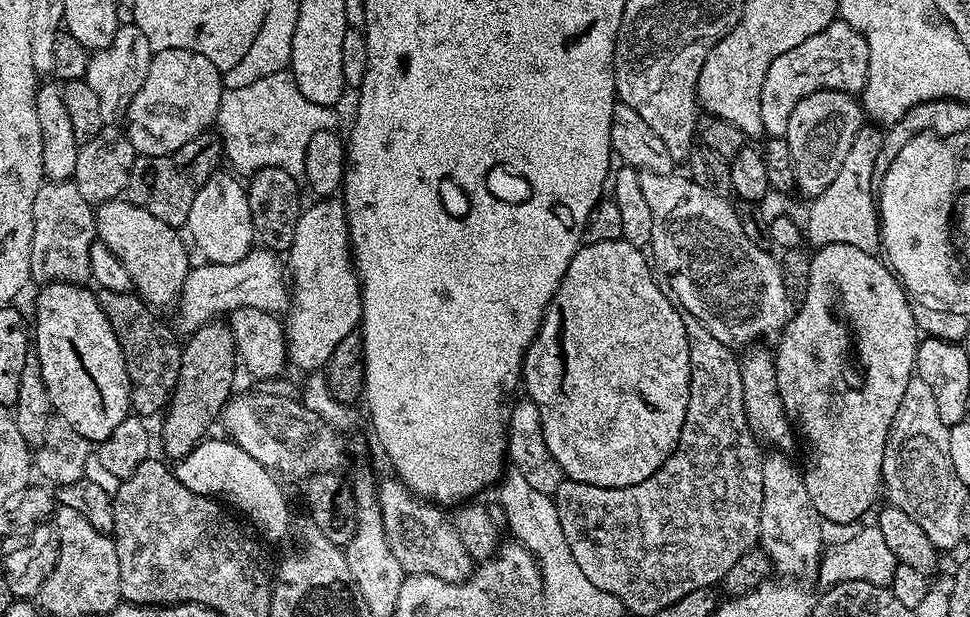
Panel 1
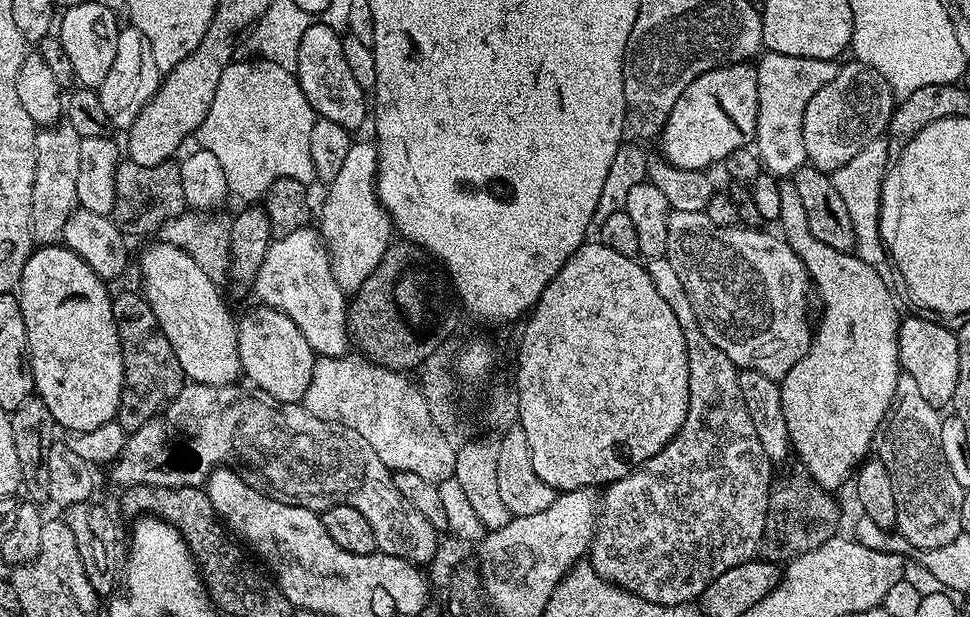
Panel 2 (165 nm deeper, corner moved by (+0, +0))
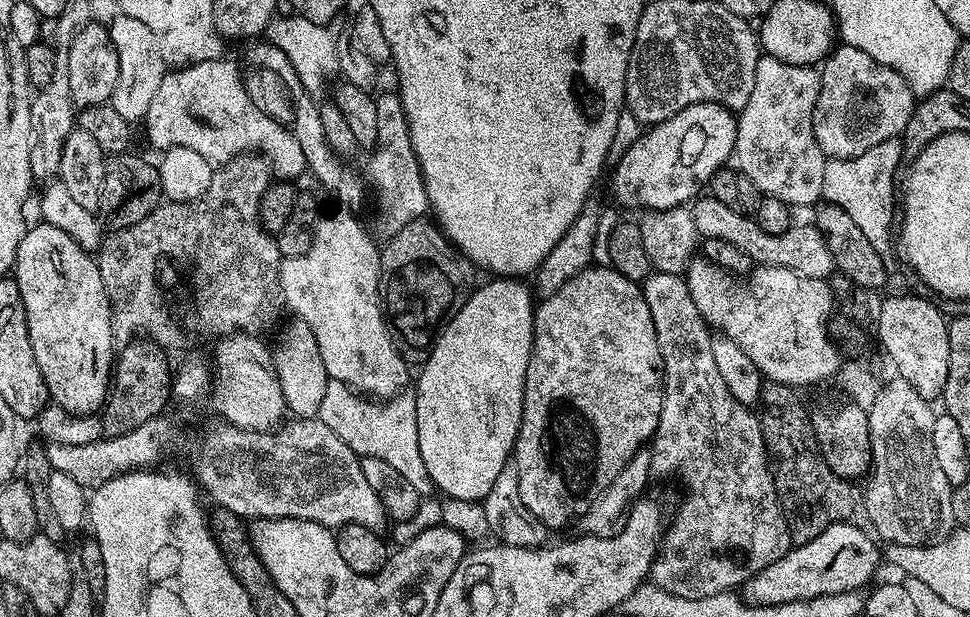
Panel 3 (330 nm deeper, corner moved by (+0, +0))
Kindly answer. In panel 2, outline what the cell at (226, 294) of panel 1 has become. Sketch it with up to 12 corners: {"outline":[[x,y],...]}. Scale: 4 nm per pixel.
{"outline":[[315,227],[273,239],[261,305],[317,357],[349,351],[350,300]]}

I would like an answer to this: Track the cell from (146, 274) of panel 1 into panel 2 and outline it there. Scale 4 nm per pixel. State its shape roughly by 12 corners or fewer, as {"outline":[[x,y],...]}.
{"outline":[[190,254],[140,256],[142,295],[194,384],[241,379],[237,317]]}

